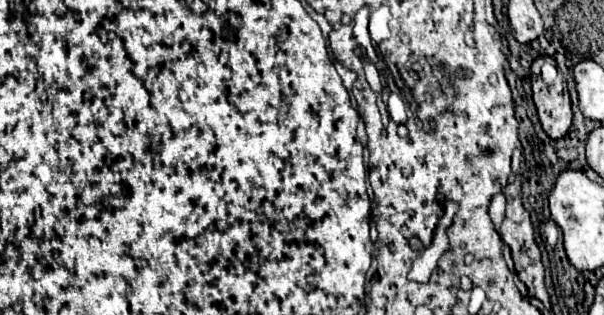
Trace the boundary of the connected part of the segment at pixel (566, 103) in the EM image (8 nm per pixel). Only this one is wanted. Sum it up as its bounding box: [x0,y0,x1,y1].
[530,57,572,139]

